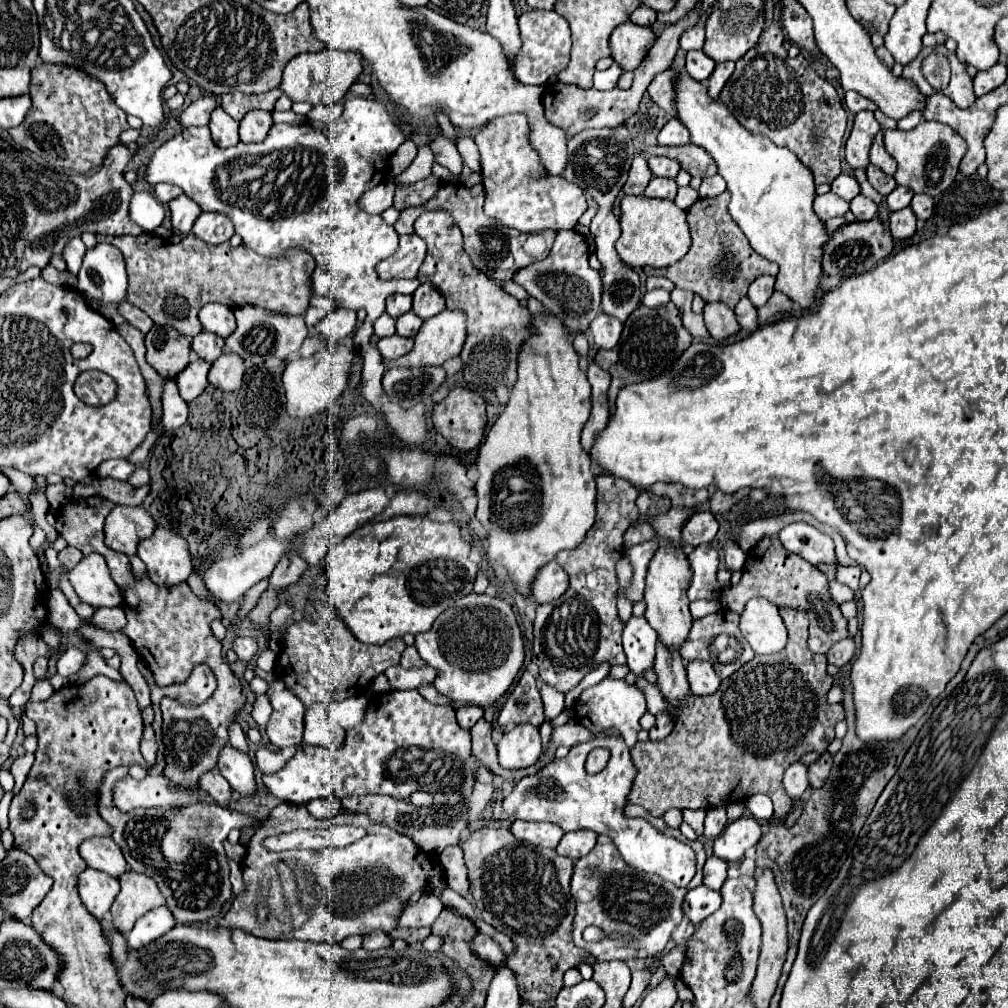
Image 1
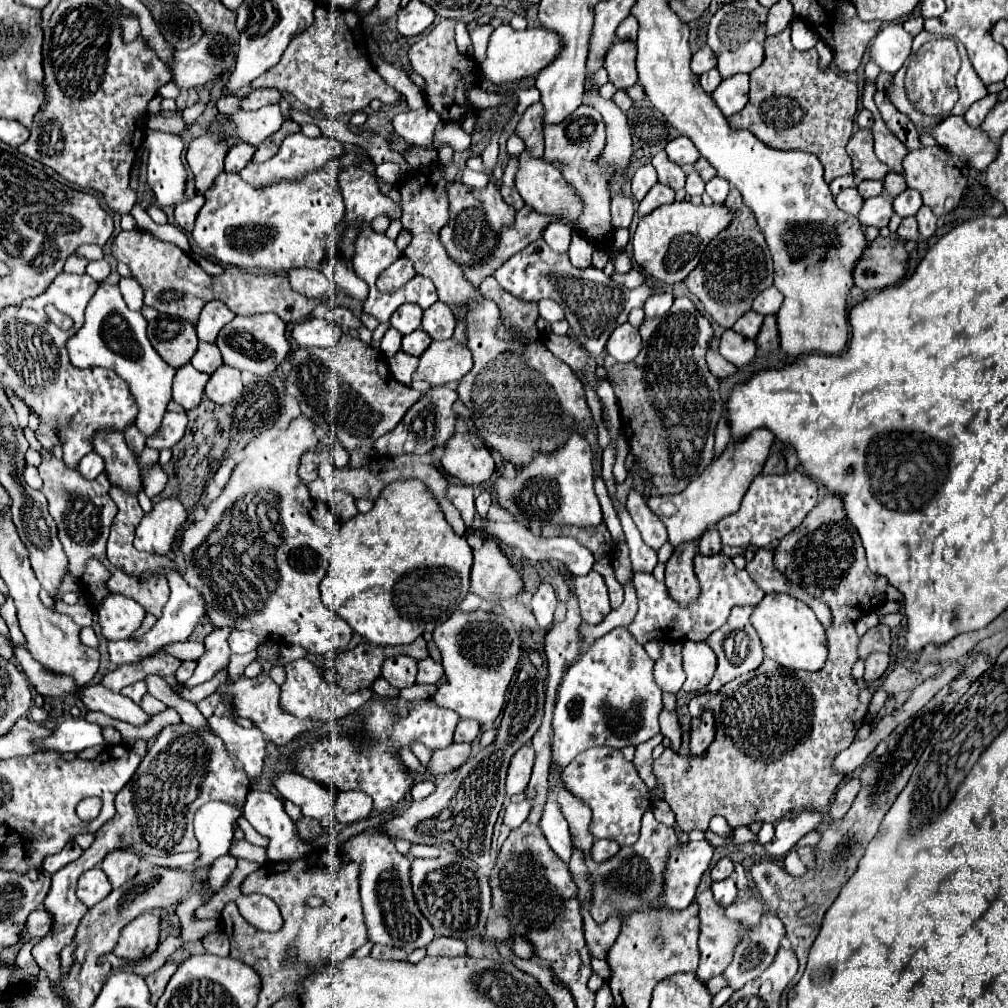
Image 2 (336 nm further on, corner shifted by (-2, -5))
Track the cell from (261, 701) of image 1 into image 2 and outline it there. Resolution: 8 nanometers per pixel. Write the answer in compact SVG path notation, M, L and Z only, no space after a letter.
M294 660L294 662L286 664L284 670L286 670L286 682L280 686L280 690L282 690L280 706L282 706L282 710L286 710L288 714L294 714L298 718L314 718L314 720L326 720L326 722L340 720L340 718L360 710L372 698L370 688L358 690L354 694L346 694L338 686L326 682L322 678L320 668L316 664L312 664L310 660Z

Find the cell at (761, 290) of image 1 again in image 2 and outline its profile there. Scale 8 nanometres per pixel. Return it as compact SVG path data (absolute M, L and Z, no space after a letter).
M770 286L770 288L764 290L762 294L758 294L758 298L754 300L752 310L756 310L756 312L762 314L762 316L766 316L766 314L776 314L776 312L780 310L780 306L782 306L782 300L784 300L784 296L782 296L774 286Z

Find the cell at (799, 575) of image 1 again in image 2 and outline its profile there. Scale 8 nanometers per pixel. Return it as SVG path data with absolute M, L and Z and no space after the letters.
M878 624L872 632L864 634L858 642L858 656L864 660L870 652L888 652L890 650L890 628Z

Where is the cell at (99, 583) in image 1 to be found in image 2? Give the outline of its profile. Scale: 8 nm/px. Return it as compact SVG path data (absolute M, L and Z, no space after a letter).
M108 594L98 606L102 636L106 640L124 640L140 628L146 610L122 594Z

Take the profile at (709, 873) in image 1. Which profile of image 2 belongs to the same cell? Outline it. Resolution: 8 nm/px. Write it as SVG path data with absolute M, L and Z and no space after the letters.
M722 858L722 860L710 870L710 876L712 876L714 882L718 882L718 880L728 878L732 872L734 872L734 862L732 862L730 858Z

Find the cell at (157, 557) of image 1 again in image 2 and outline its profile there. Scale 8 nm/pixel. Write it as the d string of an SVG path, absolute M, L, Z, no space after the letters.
M164 498L152 506L152 512L142 518L136 528L134 548L166 556L172 550L176 534L182 530L188 514L180 500Z

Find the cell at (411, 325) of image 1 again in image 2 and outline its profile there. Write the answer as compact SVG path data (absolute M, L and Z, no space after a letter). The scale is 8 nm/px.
M418 328L418 330L414 330L412 334L406 334L406 336L402 338L402 350L404 350L406 354L420 356L420 354L430 346L430 342L432 342L432 338L430 338L422 328Z

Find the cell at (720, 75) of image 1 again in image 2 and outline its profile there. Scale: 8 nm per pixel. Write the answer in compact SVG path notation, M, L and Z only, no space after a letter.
M734 74L730 78L724 78L720 86L712 92L712 98L722 114L730 118L748 102L748 74Z

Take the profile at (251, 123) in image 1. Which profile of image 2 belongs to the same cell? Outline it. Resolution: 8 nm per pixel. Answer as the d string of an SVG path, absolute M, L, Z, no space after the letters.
M236 144L226 156L226 172L240 172L254 156L256 148L250 144Z

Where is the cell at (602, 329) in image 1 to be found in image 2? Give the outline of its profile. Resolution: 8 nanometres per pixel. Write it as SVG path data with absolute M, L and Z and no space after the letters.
M624 322L622 326L618 326L608 342L606 342L606 352L610 356L614 356L618 362L630 362L636 358L636 354L642 348L642 340L638 334L638 328L630 326L628 322Z

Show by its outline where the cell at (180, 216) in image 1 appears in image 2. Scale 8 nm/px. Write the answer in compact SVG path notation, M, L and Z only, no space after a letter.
M196 194L192 200L184 200L184 202L180 202L178 206L174 206L176 224L178 224L184 232L192 232L196 214L198 214L198 210L202 208L202 204L204 204L204 196L202 196L202 194Z

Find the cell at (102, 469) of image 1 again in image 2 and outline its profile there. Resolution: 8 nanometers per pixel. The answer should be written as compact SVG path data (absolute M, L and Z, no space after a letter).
M102 284L98 292L92 296L92 300L88 302L84 326L68 340L66 348L68 348L70 362L74 366L110 368L128 382L140 408L136 426L148 438L162 424L166 404L172 398L170 388L176 370L170 368L162 358L158 358L158 352L152 348L150 340L146 338L146 324L148 322L140 312L128 310L118 286Z

